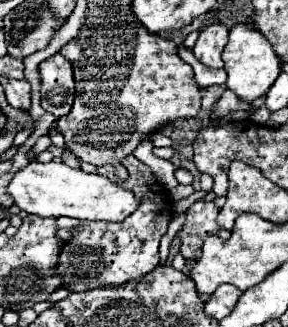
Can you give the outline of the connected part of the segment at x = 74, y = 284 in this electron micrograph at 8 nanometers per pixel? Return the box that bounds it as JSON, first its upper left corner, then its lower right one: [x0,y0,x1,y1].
[58,155,172,293]

